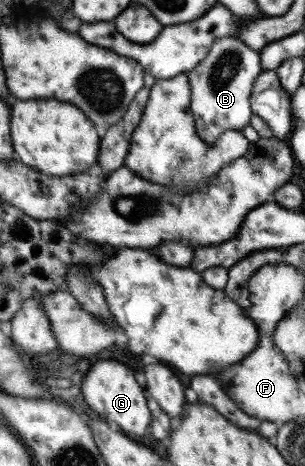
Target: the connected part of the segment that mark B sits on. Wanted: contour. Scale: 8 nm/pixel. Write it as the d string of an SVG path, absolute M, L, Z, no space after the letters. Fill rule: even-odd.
M234 37L218 38L211 44L206 56L187 74L189 82L189 109L195 124L195 133L211 145L225 130L240 131L252 116L249 105L254 80L261 72L259 51L248 48Z

